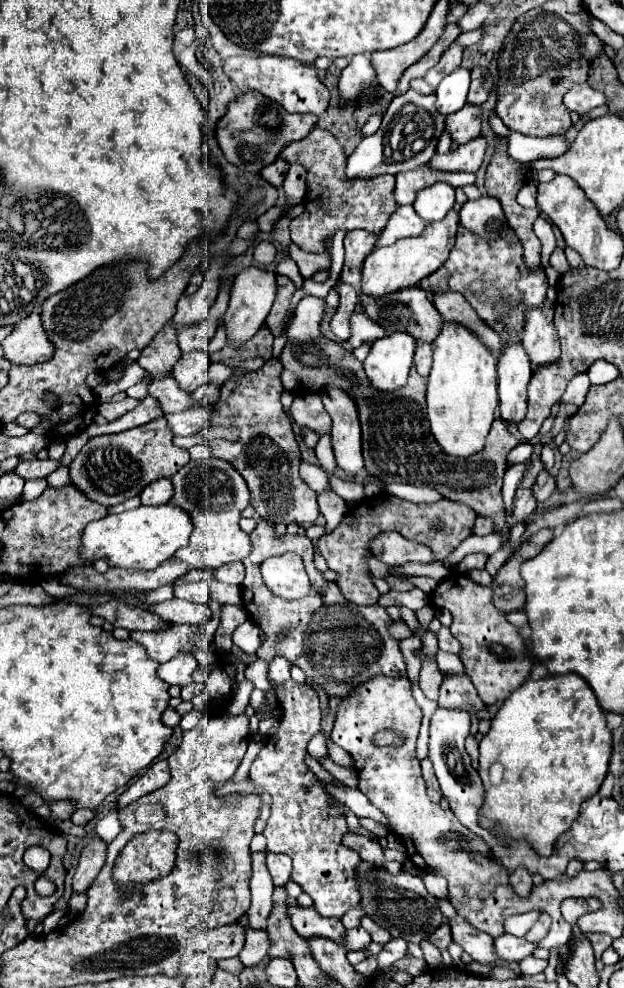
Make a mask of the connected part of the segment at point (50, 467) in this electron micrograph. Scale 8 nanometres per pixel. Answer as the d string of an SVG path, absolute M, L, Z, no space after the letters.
M23 460L13 472L24 478L25 480L33 480L33 478L45 478L47 474L57 470L57 460Z

